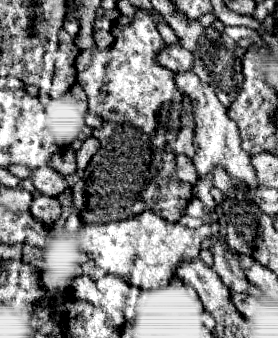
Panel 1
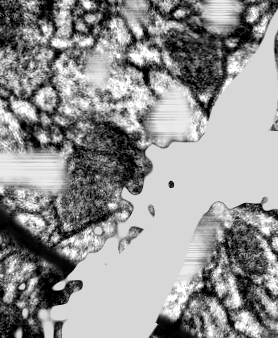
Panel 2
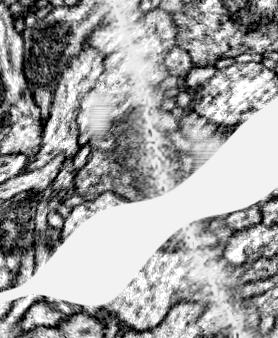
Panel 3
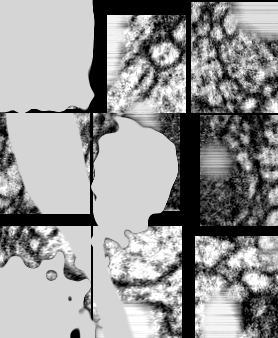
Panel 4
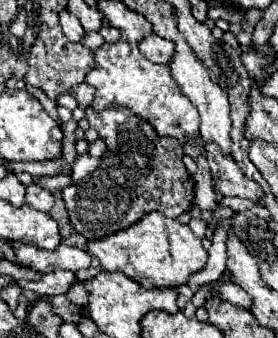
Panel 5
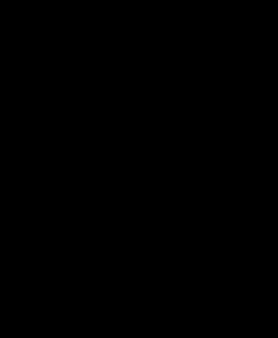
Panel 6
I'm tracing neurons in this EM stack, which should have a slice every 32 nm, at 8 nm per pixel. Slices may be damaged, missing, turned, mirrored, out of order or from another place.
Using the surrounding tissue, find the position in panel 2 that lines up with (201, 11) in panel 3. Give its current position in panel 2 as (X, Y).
(34, 44)

